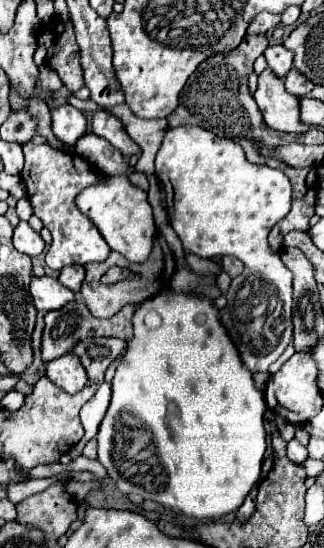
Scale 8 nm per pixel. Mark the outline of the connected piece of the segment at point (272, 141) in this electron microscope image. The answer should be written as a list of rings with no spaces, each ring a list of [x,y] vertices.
[[[250,33],[230,53],[212,55],[208,57],[208,61],[202,61],[180,93],[180,105],[174,109],[172,115],[166,117],[168,127],[198,125],[208,131],[224,131],[228,139],[242,145],[248,161],[252,163],[264,161],[264,157],[260,157],[252,147],[254,141],[262,141],[266,145],[282,145],[286,141],[292,141],[292,137],[286,137],[286,135],[280,137],[278,131],[272,131],[264,123],[260,123],[260,109],[248,93],[248,77],[252,73],[252,65],[264,53],[266,47],[268,47],[268,39],[264,33],[260,35]]]

